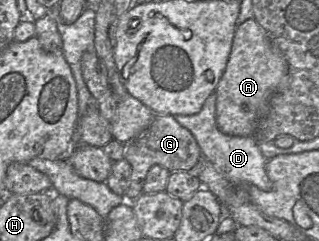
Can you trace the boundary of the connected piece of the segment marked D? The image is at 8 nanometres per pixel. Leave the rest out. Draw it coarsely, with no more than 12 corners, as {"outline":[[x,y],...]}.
{"outline":[[216,90],[194,115],[175,120],[202,156],[245,194],[270,191],[267,159],[254,136],[216,123]]}

